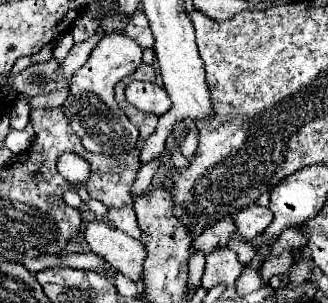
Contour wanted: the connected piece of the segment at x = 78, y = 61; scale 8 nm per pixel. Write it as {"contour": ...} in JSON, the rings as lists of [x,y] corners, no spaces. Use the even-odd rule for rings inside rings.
{"contour":[[[97,32],[97,34],[93,34],[89,40],[73,44],[69,56],[61,62],[61,72],[63,72],[65,76],[73,76],[73,72],[75,72],[79,66],[83,66],[83,64],[87,62],[91,50],[99,44],[99,40],[101,40],[103,36],[105,36],[105,32]]]}

